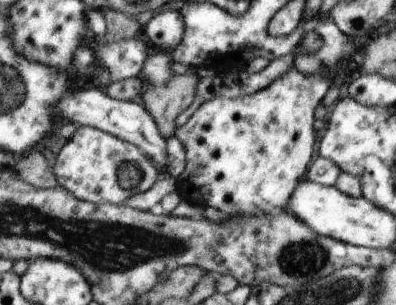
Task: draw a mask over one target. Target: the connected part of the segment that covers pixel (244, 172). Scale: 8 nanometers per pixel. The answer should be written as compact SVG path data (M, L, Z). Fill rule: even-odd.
M292 67L268 88L256 94L232 100L215 98L193 108L174 132L174 137L179 138L186 148L186 164L176 179L181 198L218 208L229 217L284 211L292 190L304 178L310 164L315 137L312 112L329 86L330 76L326 70L318 70L316 74L300 74Z

